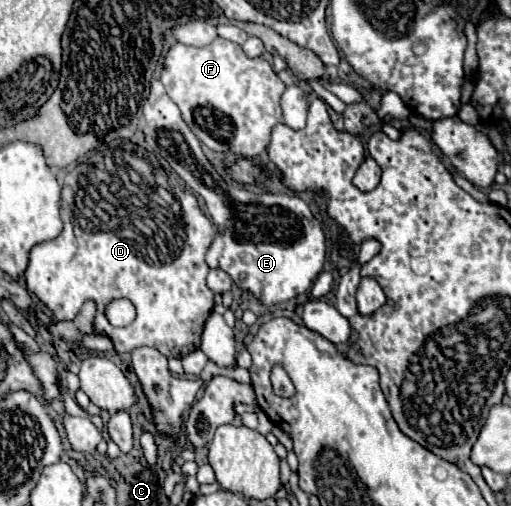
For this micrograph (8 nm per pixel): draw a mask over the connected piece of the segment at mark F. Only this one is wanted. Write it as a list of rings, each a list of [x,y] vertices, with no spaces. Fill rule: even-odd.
[[[216,37],[206,47],[174,43],[164,57],[164,69],[160,81],[166,87],[168,97],[178,105],[186,125],[190,125],[192,133],[212,151],[220,153],[232,151],[248,159],[258,157],[270,145],[270,133],[274,125],[282,121],[280,95],[284,93],[286,85],[274,73],[272,65],[262,57],[256,59],[246,57],[240,45],[226,41],[222,37]],[[196,107],[210,107],[230,117],[234,125],[230,137],[224,139],[224,133],[222,139],[218,135],[212,137],[208,131],[200,129],[192,117],[192,111]]]

